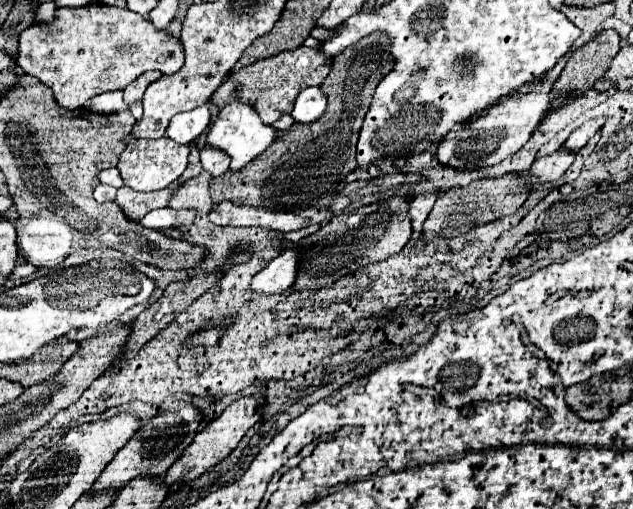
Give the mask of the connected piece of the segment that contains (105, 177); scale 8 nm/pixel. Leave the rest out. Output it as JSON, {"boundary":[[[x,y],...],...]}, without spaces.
{"boundary":[[[118,168],[102,170],[102,172],[100,172],[100,182],[102,182],[102,184],[110,184],[110,186],[114,186],[114,188],[120,188],[120,186],[124,184],[124,180],[120,178]]]}

